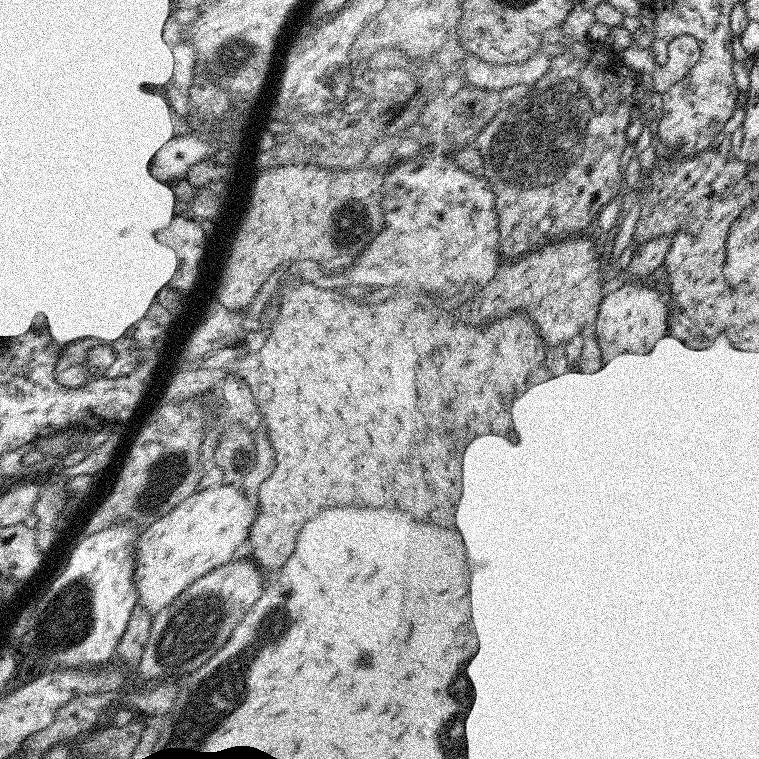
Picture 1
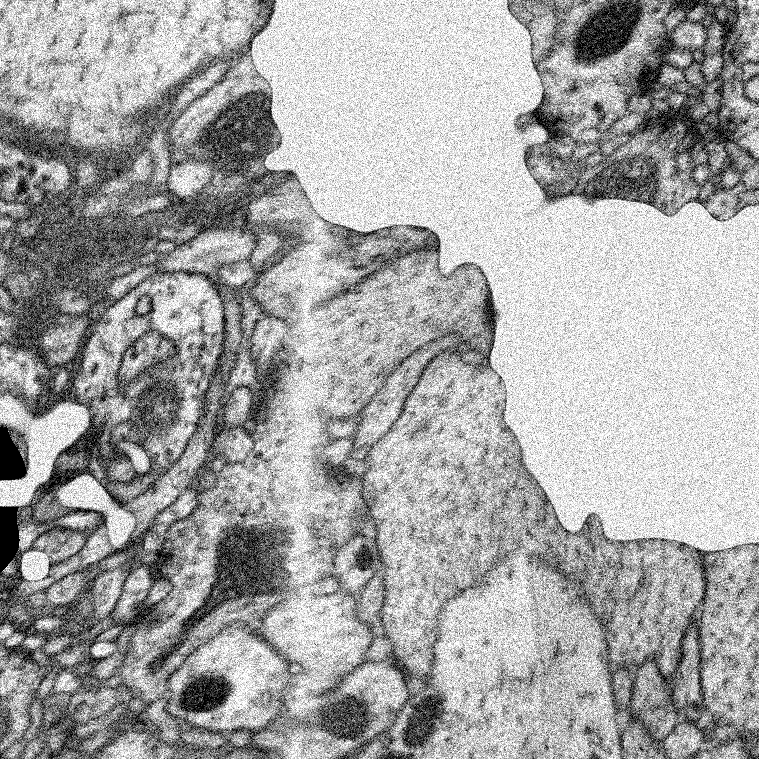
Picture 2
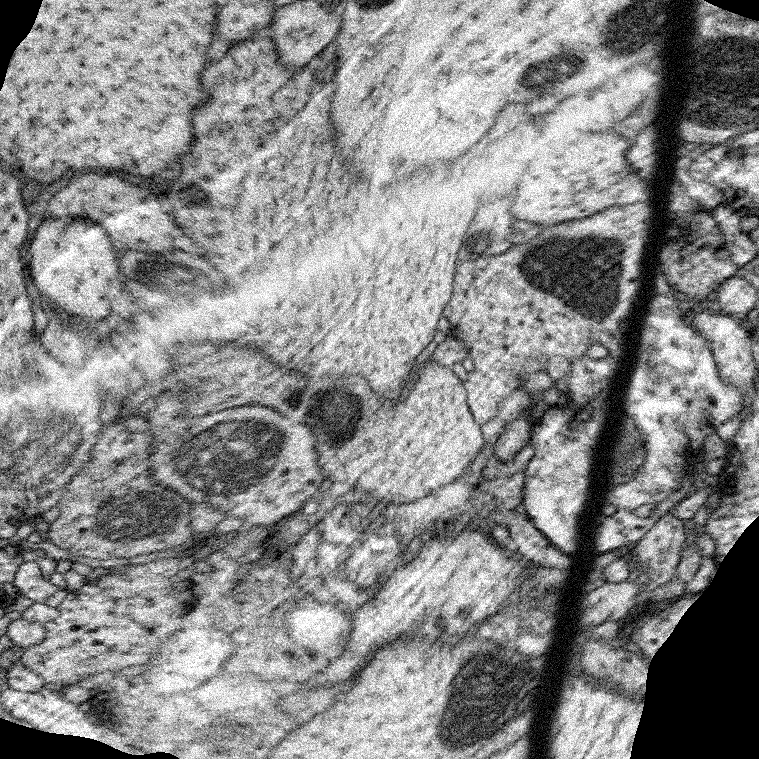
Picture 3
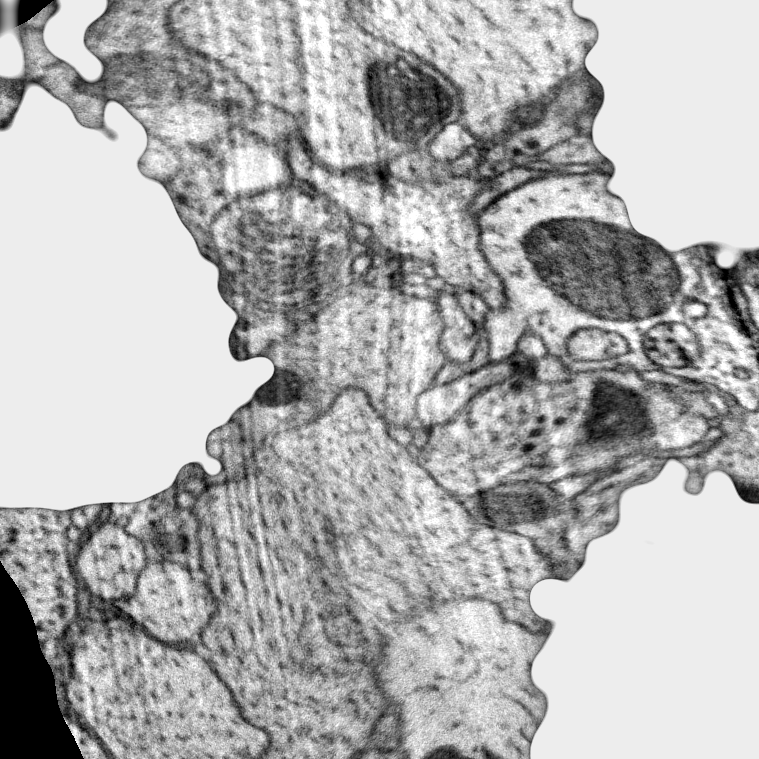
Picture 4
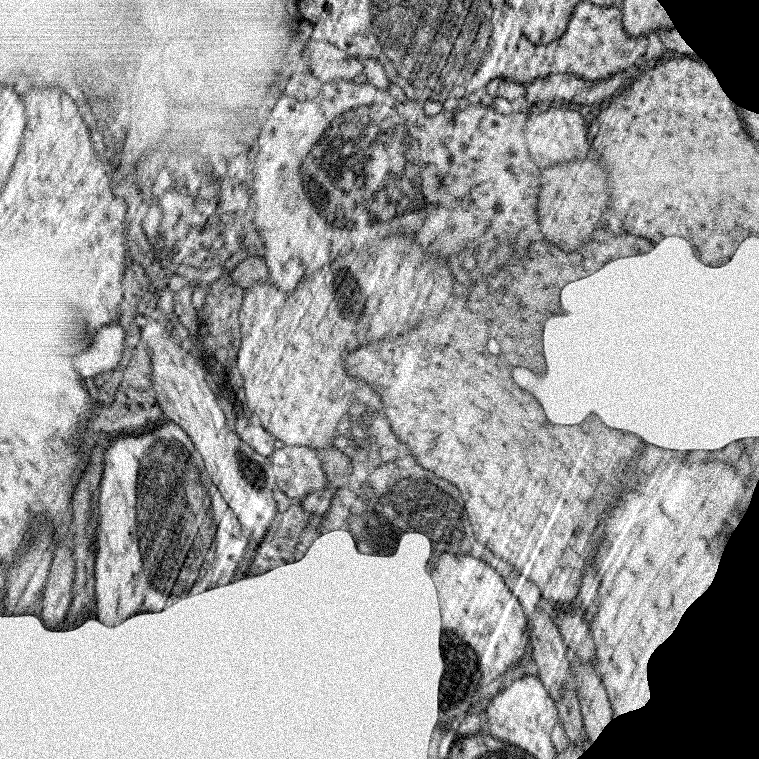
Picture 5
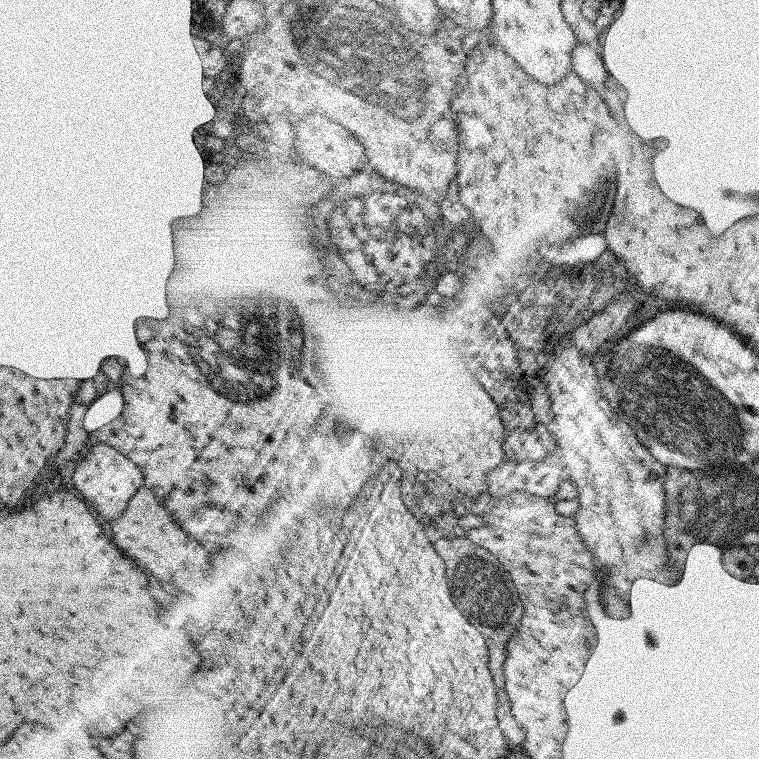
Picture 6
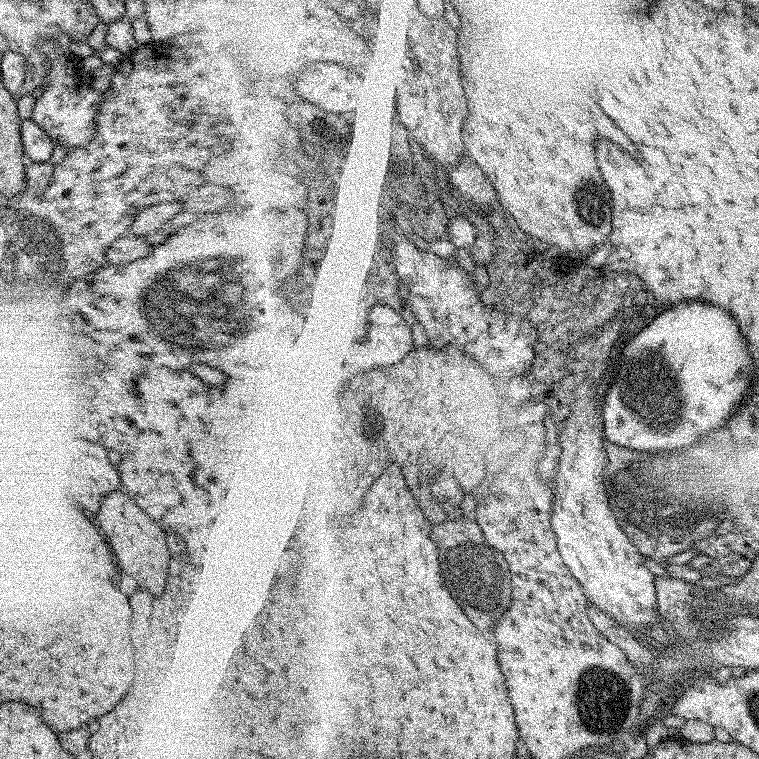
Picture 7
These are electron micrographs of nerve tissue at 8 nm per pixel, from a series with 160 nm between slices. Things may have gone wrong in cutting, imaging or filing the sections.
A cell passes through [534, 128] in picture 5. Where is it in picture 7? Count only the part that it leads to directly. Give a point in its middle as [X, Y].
[81, 469]

